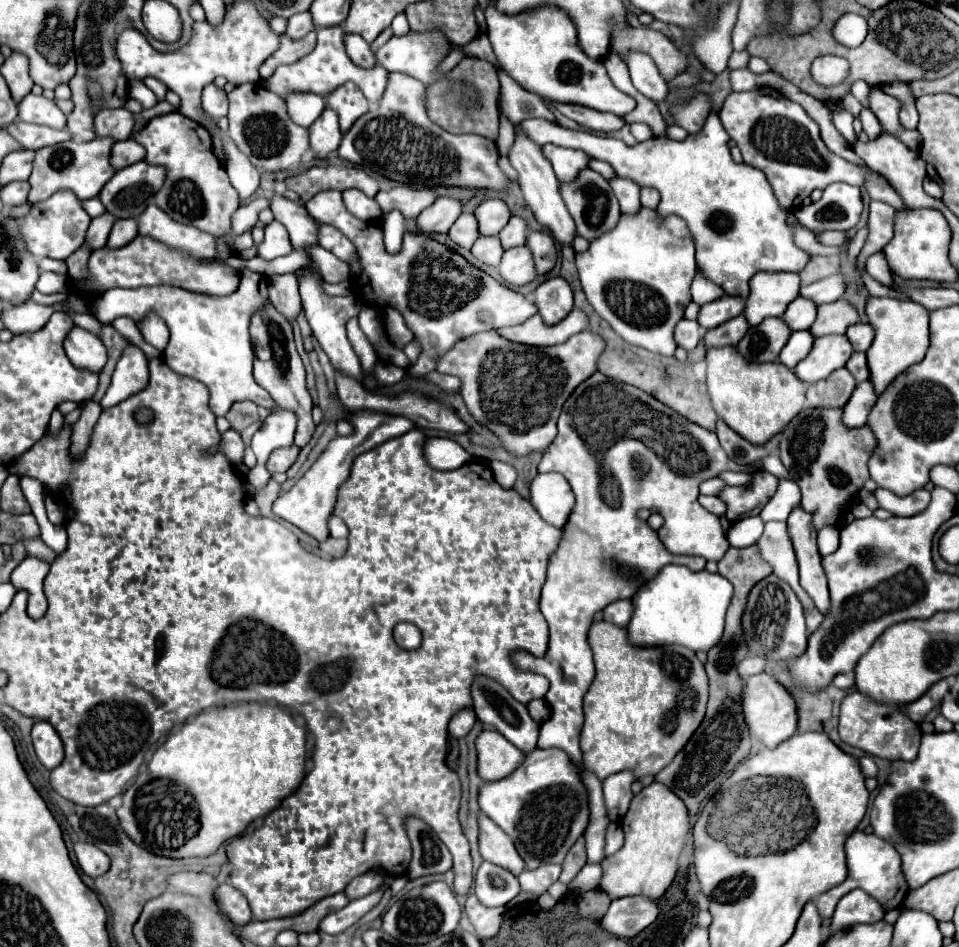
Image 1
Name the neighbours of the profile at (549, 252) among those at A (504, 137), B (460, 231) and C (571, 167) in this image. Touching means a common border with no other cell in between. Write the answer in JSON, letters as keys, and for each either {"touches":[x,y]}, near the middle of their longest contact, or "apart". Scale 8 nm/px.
{"A":"apart","B":"apart","C":"apart"}

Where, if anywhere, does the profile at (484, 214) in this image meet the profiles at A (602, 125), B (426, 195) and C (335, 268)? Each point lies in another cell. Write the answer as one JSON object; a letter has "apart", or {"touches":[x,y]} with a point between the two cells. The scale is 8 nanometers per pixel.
{"A":"apart","B":"apart","C":"apart"}

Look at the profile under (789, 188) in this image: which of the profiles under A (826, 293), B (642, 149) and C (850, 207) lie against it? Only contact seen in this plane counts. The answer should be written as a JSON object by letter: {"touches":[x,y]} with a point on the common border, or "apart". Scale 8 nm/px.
{"A":"apart","B":{"touches":[769,184]},"C":{"touches":[842,182]}}

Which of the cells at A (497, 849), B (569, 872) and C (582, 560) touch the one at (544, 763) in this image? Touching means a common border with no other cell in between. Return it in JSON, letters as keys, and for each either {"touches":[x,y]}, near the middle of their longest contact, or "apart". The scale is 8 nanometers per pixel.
{"A":{"touches":[505,834]},"B":{"touches":[570,848]},"C":{"touches":[580,779]}}

